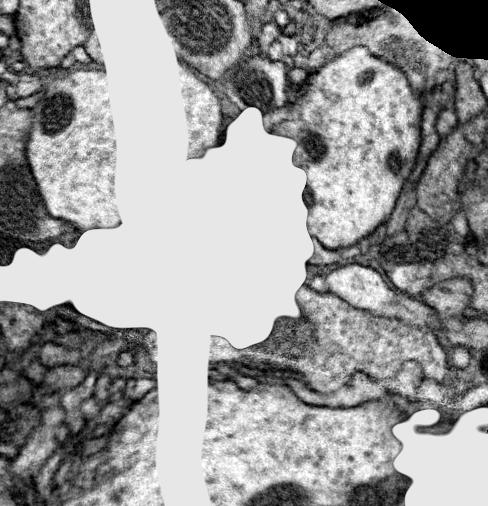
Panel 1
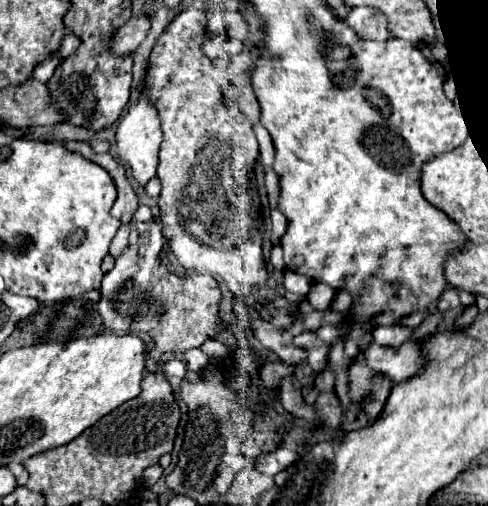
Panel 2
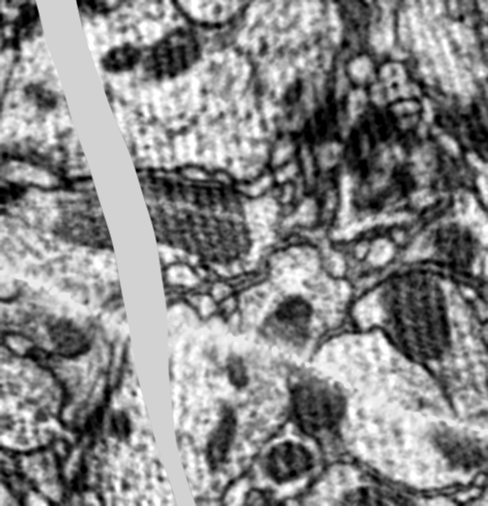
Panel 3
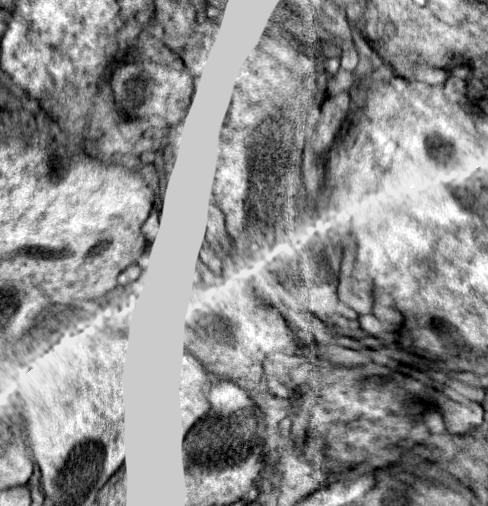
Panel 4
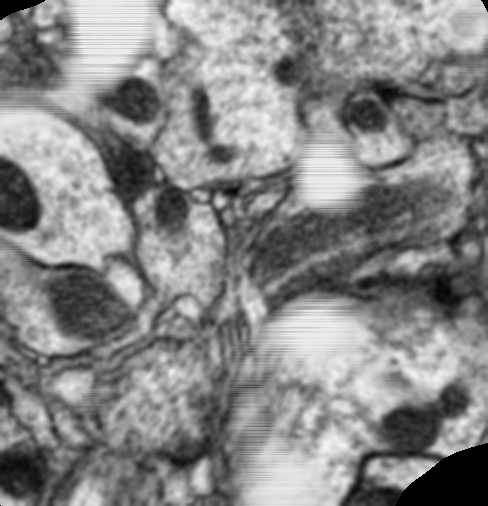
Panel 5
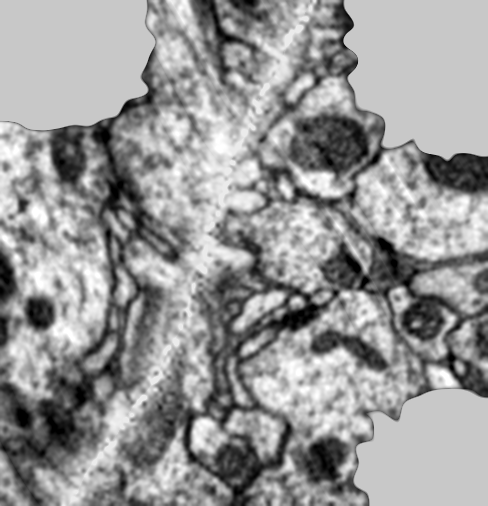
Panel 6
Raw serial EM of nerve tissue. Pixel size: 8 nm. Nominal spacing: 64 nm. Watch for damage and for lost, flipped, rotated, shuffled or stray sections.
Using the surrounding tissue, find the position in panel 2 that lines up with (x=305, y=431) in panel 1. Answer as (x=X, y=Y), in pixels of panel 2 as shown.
(x=301, y=147)

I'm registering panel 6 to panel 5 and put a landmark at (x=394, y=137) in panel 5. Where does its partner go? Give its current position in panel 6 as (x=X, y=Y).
(x=207, y=460)

